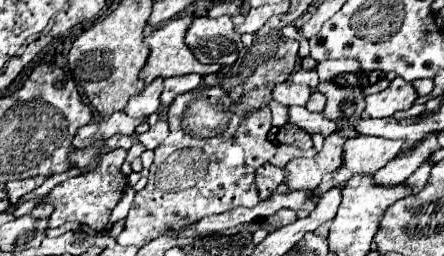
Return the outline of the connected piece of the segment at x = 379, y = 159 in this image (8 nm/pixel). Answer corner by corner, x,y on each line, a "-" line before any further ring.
358,136
346,140
340,168
324,174
320,186
312,190
312,198
320,198
332,186
348,182
354,174
374,174
378,168
390,162
402,148
402,140
386,140
374,136

